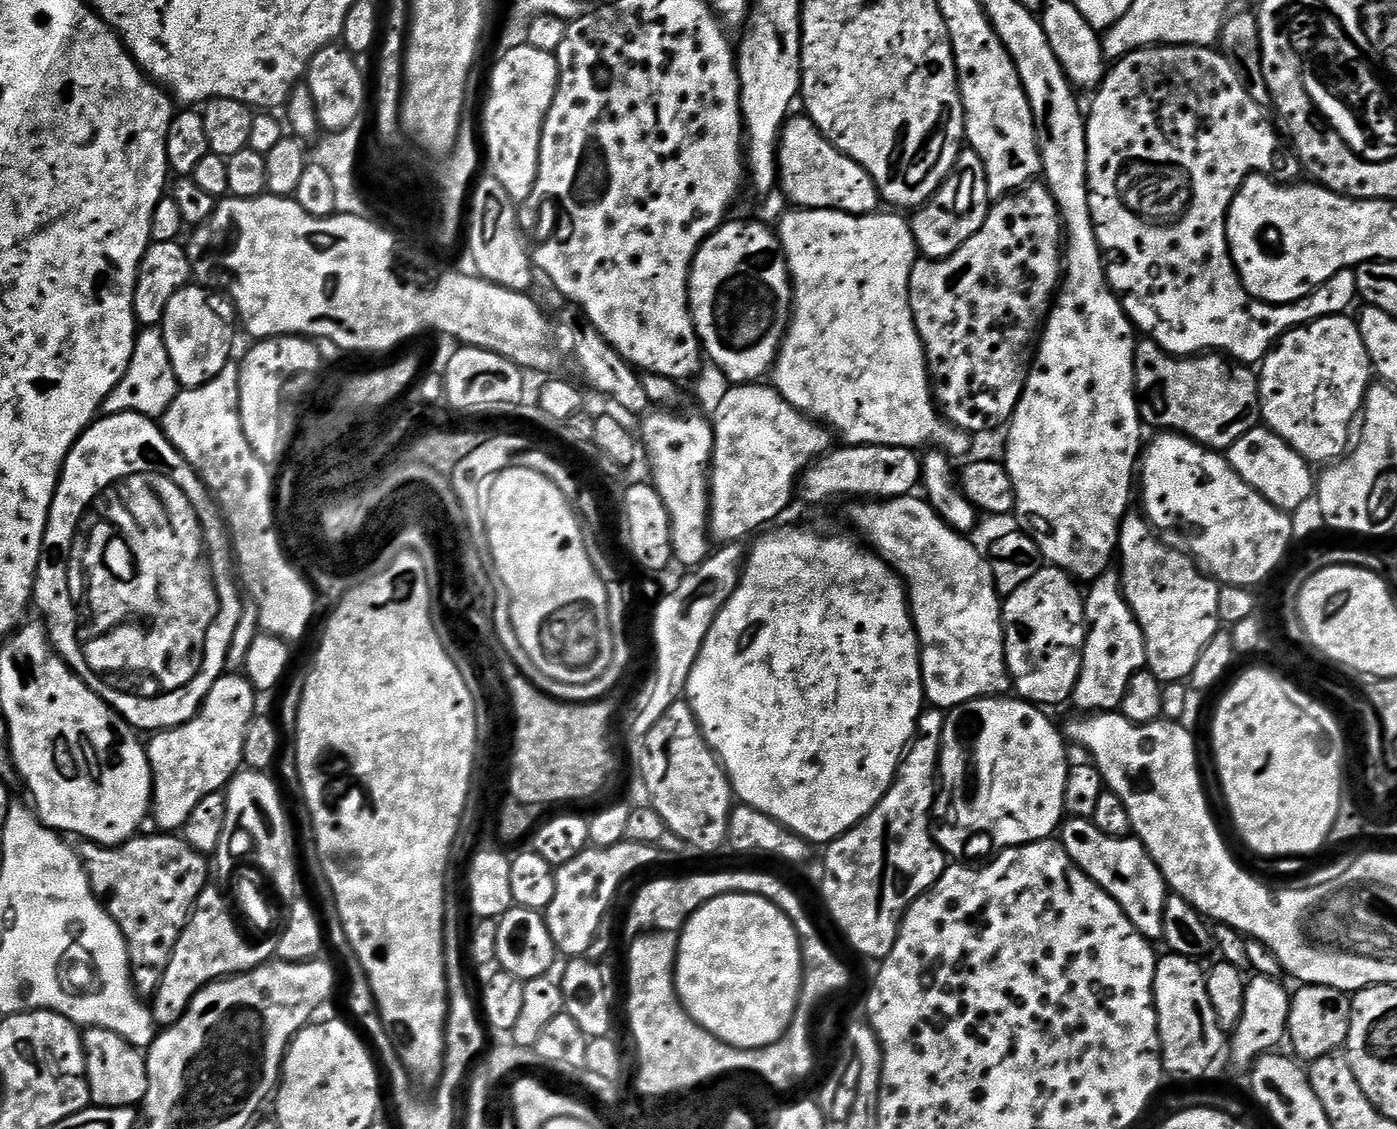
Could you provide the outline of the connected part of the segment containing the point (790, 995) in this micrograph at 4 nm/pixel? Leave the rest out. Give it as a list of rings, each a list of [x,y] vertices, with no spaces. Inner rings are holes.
[[[745,892],[719,896],[706,902],[706,906],[702,906],[686,921],[678,933],[678,939],[680,945],[676,955],[676,994],[680,997],[680,1005],[687,1010],[694,1022],[698,1022],[698,1026],[702,1026],[714,1038],[718,1038],[732,1048],[749,1050],[759,1050],[776,1044],[788,1033],[788,1027],[792,1025],[792,1019],[796,1017],[796,1007],[800,1004],[800,992],[804,988],[804,956],[800,952],[800,939],[795,926],[785,912],[778,910],[778,906],[774,906],[774,902]]]

